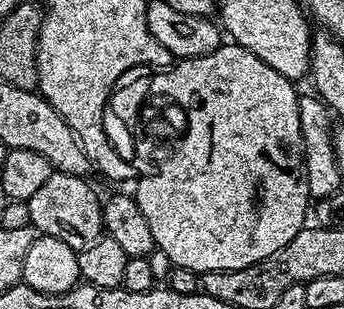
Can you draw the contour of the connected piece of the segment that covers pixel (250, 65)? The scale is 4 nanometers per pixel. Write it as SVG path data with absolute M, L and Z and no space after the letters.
M234 43L220 44L219 49L209 55L186 58L185 63L176 64L171 71L175 79L193 81L195 93L183 95L183 105L191 109L191 133L187 133L187 141L183 141L183 149L179 149L179 157L175 157L175 161L167 161L159 177L147 177L147 181L137 181L133 190L134 199L141 207L141 215L145 215L145 220L149 223L149 231L153 231L155 247L165 251L165 255L169 255L172 266L192 269L200 275L213 271L244 269L253 263L261 263L261 259L269 259L269 255L281 251L281 247L285 247L285 243L289 243L289 239L293 239L293 235L297 235L300 229L304 228L306 221L303 220L307 217L307 201L309 202L311 197L305 179L301 123L297 119L299 97L297 92L295 93L296 86L277 71L273 71L273 67L257 59L257 55L245 51L245 47Z

